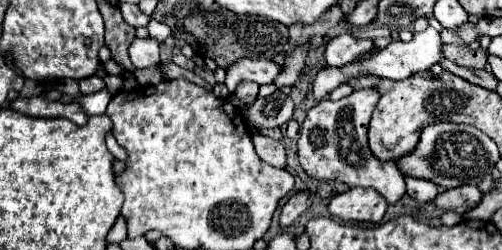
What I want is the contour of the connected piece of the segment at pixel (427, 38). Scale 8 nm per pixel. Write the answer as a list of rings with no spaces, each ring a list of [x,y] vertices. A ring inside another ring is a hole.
[[[427,27],[425,31],[421,33],[415,33],[413,39],[409,43],[403,43],[403,41],[393,41],[389,43],[385,49],[379,49],[375,51],[373,55],[365,57],[365,59],[357,59],[353,63],[347,63],[343,67],[325,67],[317,73],[315,81],[313,81],[313,97],[315,101],[321,101],[325,97],[329,97],[329,93],[333,89],[337,89],[339,85],[351,81],[351,79],[357,79],[357,77],[367,77],[367,75],[375,75],[375,77],[381,77],[381,79],[393,79],[393,81],[401,81],[401,79],[407,79],[419,71],[427,71],[431,65],[435,65],[437,61],[441,61],[443,55],[441,55],[441,39],[439,39],[439,33],[433,29],[433,27]]]

